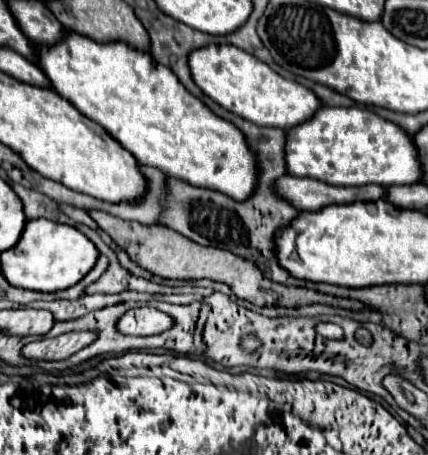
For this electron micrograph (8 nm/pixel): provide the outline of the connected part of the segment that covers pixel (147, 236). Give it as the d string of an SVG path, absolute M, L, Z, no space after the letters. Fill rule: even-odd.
M88 210L88 214L92 216L92 220L104 230L108 232L108 236L116 242L118 248L122 248L132 262L136 262L138 266L146 268L148 272L160 276L160 278L176 278L178 280L198 280L198 278L208 278L214 282L224 282L232 288L232 292L240 298L240 300L248 300L256 306L288 306L288 308L296 308L296 306L304 306L304 304L330 304L330 306L340 306L340 308L350 308L350 310L362 310L364 306L360 302L354 300L346 300L346 298L332 298L326 294L318 294L314 290L306 290L306 288L290 288L290 286L282 286L276 282L270 282L262 276L262 272L258 270L258 266L250 260L242 260L238 256L234 256L228 250L220 250L220 248L204 248L204 246L196 246L196 242L190 242L188 238L184 238L182 234L176 234L170 228L152 224L152 226L144 226L140 222L128 222L128 220L120 220L112 214L104 214L98 210Z

